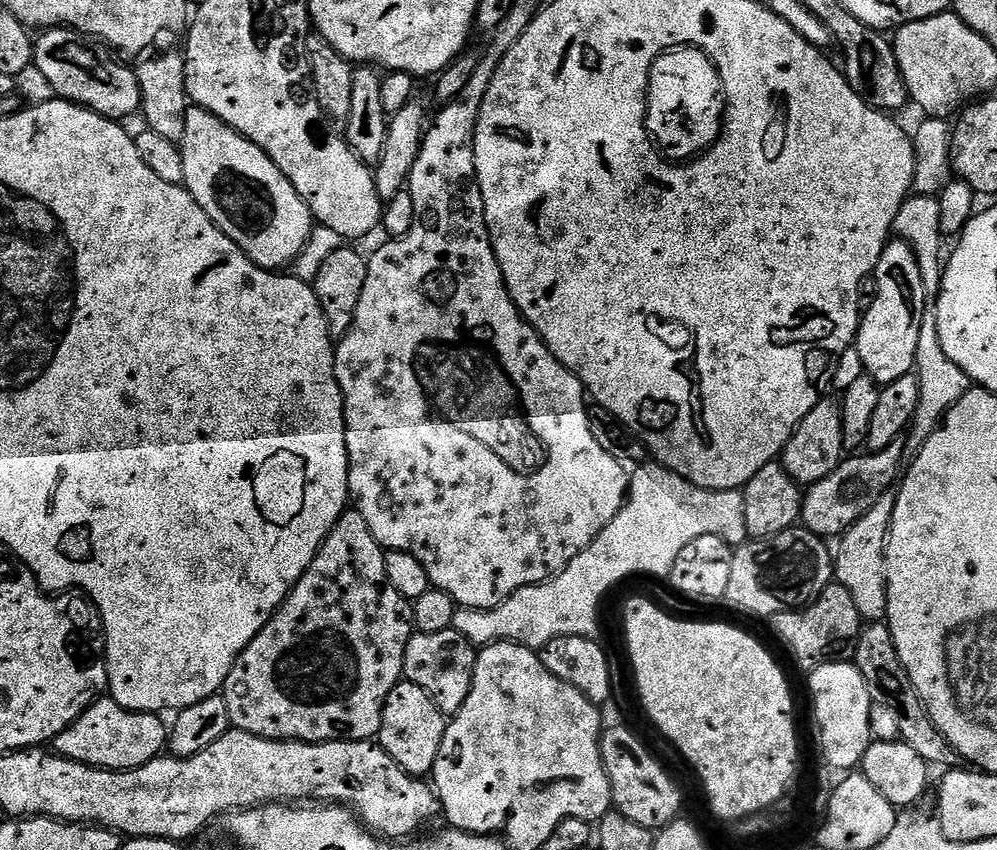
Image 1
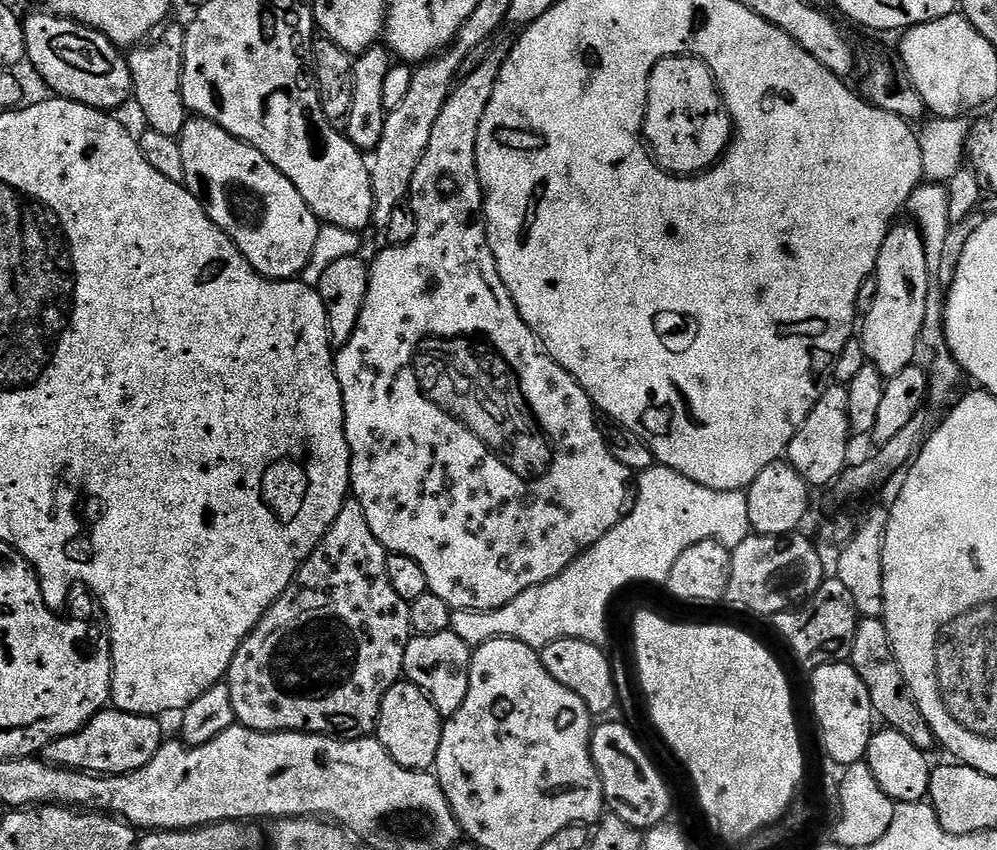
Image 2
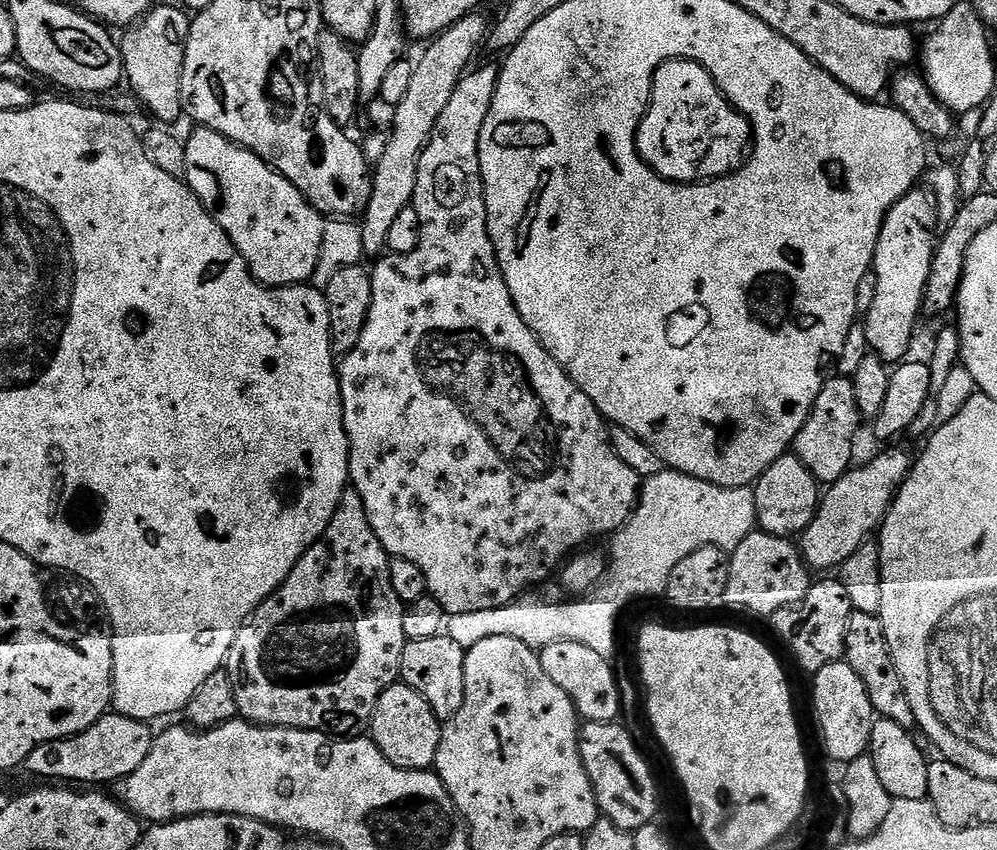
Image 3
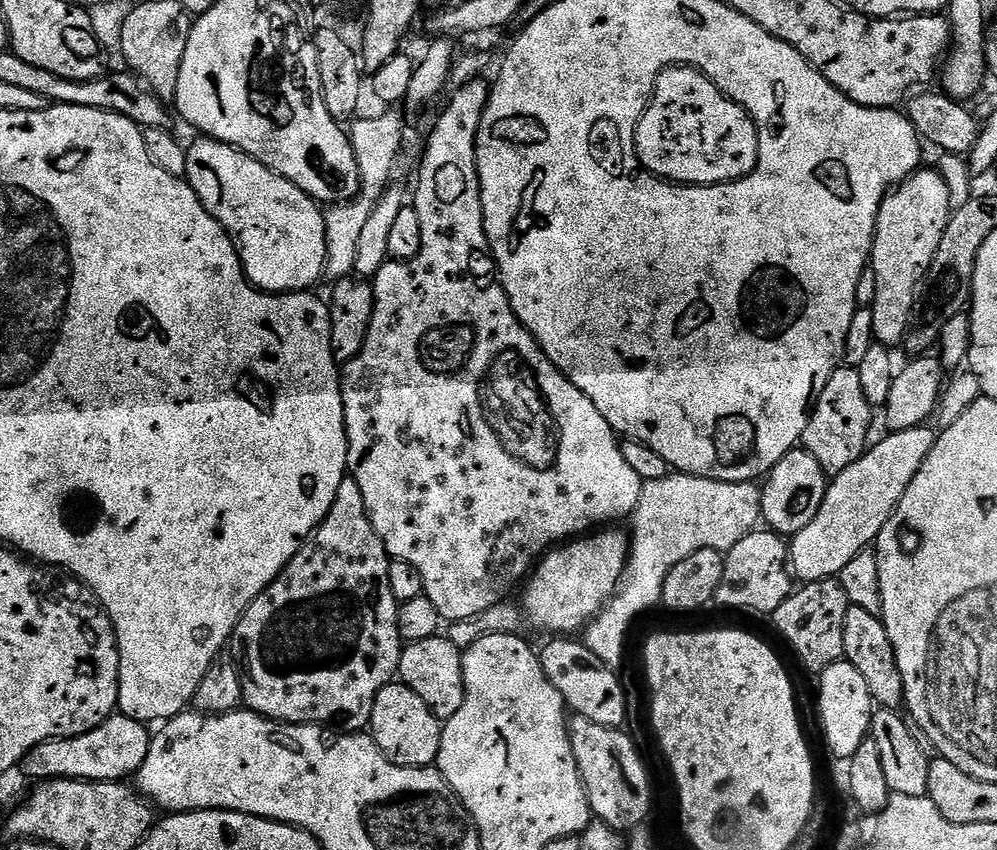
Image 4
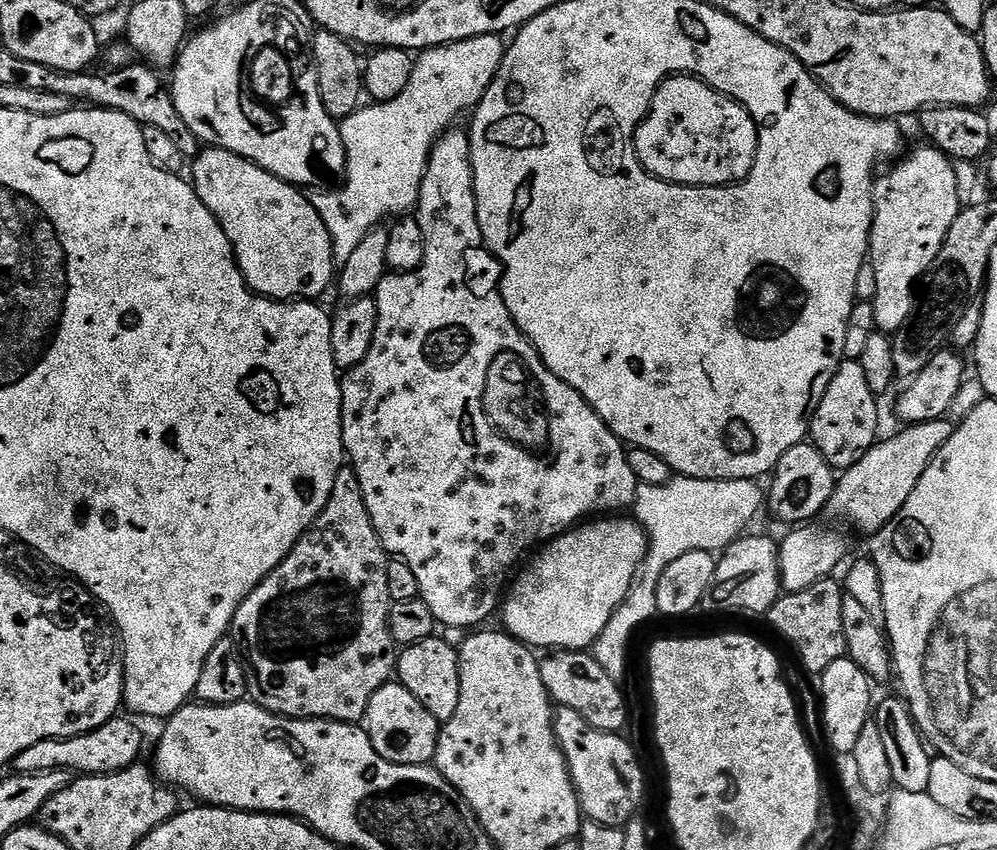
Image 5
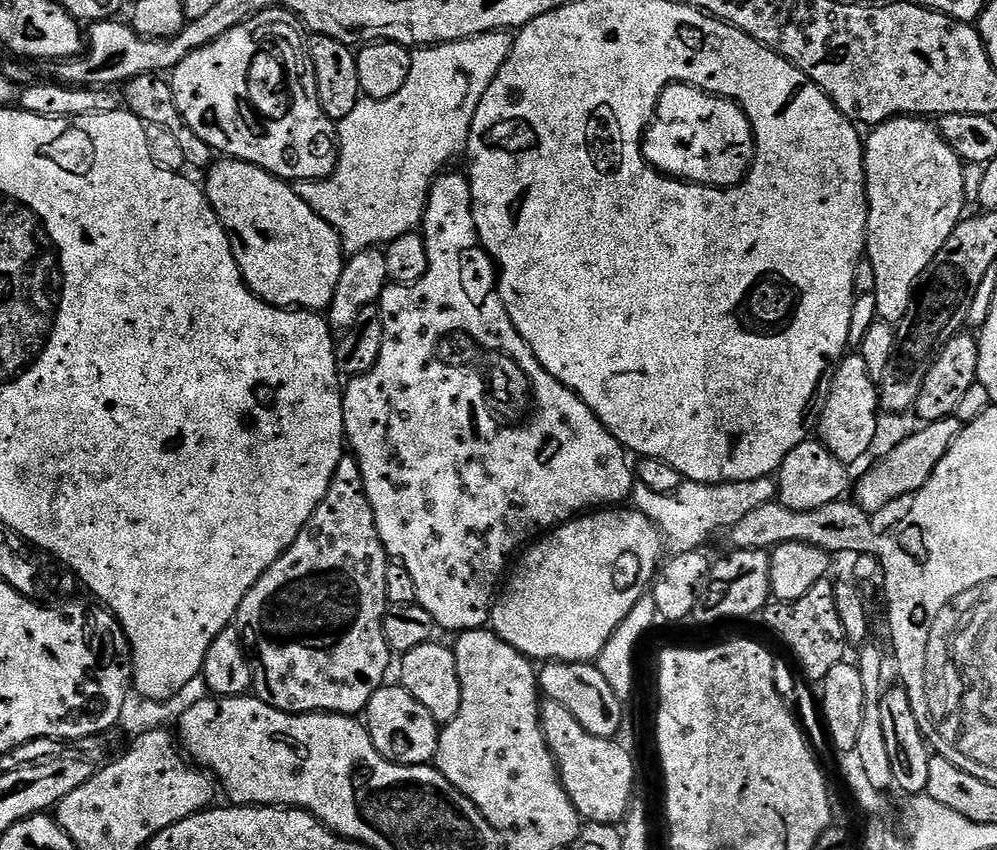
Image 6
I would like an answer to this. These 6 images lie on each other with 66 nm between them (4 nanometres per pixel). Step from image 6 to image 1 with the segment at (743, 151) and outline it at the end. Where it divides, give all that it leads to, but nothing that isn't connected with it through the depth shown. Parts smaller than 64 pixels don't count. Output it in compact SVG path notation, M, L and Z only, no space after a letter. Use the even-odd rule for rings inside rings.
M674 48L654 62L648 79L648 135L667 159L688 162L705 153L720 137L726 105L720 73L699 48Z

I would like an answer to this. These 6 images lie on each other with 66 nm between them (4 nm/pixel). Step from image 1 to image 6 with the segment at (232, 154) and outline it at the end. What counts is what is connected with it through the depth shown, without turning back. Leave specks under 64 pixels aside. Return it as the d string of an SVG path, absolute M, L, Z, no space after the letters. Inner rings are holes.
M220 158L207 169L206 175L208 175L208 181L203 181L202 184L204 195L208 197L216 217L224 223L224 228L231 234L234 258L238 262L240 273L244 275L244 280L248 283L249 290L254 295L260 297L261 300L266 301L267 304L272 304L276 308L290 308L293 310L327 309L334 298L334 290L338 290L338 278L342 278L342 270L344 269L344 261L346 259L345 250L340 245L339 234L321 216L314 214L314 210L310 210L310 206L306 206L306 202L302 202L299 191L291 183L281 180L278 176L271 176L269 172L262 170L258 166L248 164L244 160Z

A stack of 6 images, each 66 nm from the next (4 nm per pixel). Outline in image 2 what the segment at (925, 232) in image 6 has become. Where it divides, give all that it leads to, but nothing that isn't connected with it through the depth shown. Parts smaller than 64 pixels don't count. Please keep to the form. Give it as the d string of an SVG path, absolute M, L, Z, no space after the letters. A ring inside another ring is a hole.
M893 223L878 254L874 273L878 294L874 294L874 306L863 313L862 327L858 332L860 345L864 347L865 361L876 367L885 378L913 367L916 347L922 344L920 335L922 322L926 318L930 279L926 266L926 246L922 242L919 227L915 223L900 223Z

